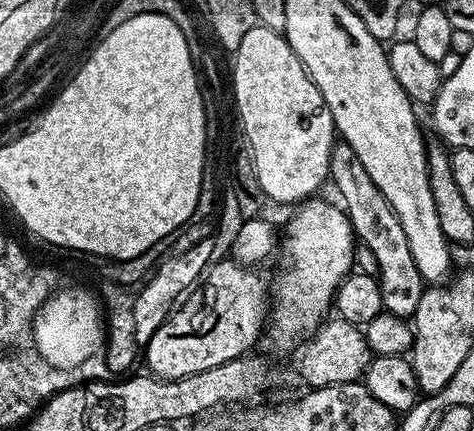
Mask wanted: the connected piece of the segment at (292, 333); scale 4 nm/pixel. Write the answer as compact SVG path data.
M312 197L296 206L291 215L291 220L287 223L287 236L281 239L281 251L283 247L283 259L287 262L287 267L283 267L273 279L273 323L275 328L271 335L279 343L291 343L302 340L311 332L319 328L319 324L328 318L335 301L335 291L341 285L341 281L352 274L355 265L355 249L357 240L355 231L351 228L351 222L347 212L342 206L334 202L326 203L320 197Z

